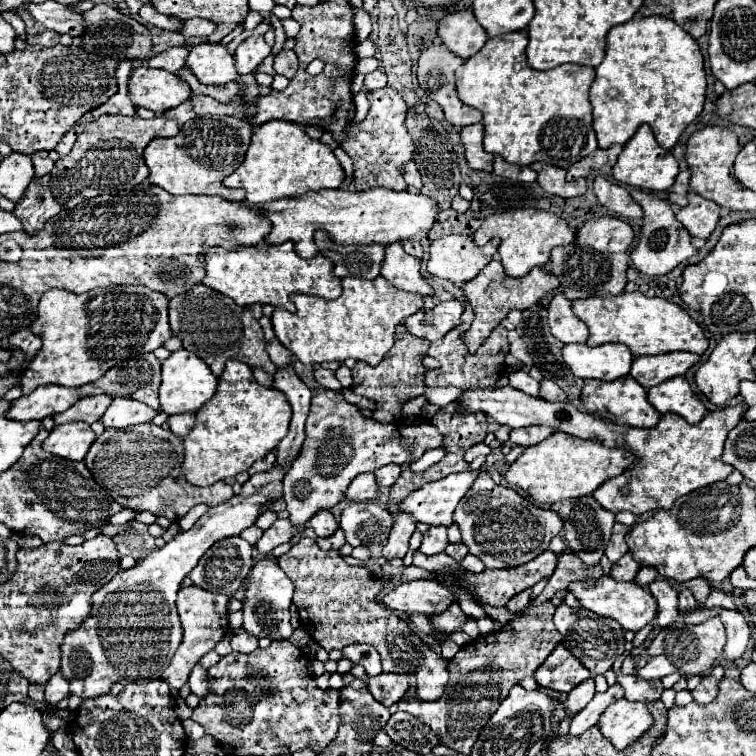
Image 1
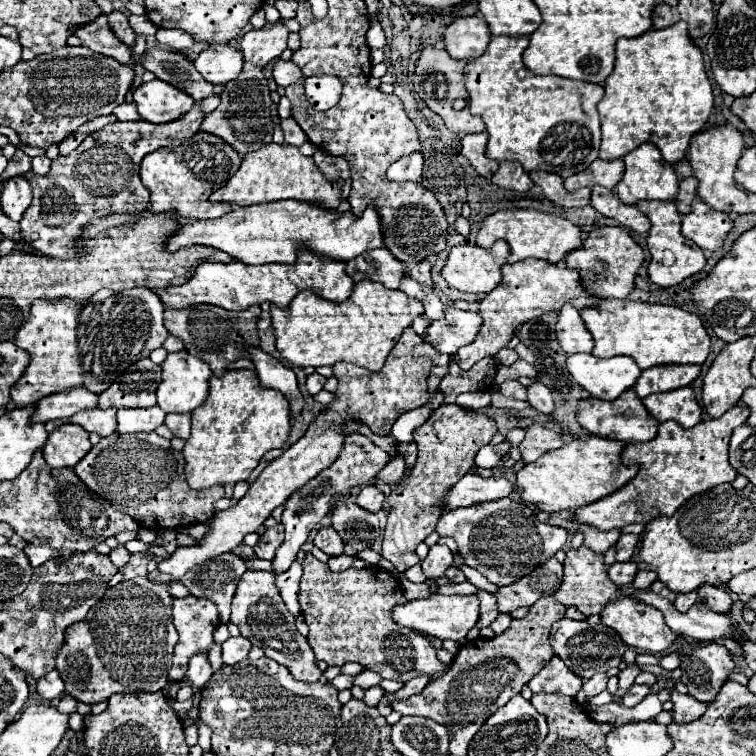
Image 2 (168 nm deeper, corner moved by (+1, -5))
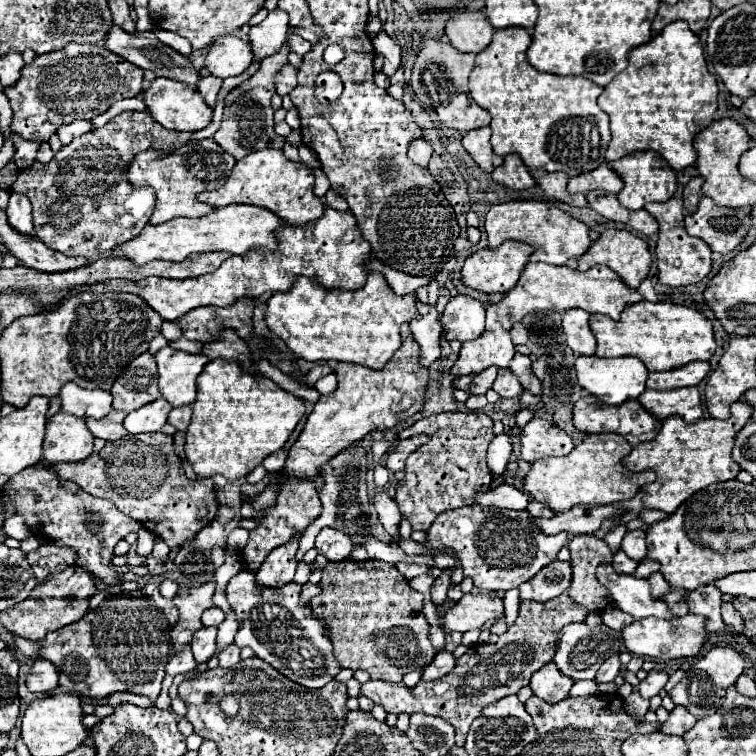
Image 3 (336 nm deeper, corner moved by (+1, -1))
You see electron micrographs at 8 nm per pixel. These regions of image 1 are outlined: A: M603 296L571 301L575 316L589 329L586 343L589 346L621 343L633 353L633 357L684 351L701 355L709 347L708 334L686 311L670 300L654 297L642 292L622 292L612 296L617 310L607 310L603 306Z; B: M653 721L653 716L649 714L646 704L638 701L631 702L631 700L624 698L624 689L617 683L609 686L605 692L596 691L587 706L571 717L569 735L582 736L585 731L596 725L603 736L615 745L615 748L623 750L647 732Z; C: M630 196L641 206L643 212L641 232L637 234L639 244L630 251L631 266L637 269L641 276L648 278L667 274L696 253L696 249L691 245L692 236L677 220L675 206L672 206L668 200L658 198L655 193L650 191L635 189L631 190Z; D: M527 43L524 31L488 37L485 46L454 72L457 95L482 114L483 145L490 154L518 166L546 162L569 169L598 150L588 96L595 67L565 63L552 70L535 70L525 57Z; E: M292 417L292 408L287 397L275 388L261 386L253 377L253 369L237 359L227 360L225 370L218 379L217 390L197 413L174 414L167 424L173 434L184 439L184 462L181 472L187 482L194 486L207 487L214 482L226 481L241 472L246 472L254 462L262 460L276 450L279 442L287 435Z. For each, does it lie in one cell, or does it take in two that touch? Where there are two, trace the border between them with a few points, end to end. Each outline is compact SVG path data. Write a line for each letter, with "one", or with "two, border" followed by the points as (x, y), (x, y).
A: one
B: two, border (623, 697), (615, 699), (598, 716), (595, 721), (596, 724)
C: one
D: one
E: two, border (196, 413), (194, 424), (184, 438)

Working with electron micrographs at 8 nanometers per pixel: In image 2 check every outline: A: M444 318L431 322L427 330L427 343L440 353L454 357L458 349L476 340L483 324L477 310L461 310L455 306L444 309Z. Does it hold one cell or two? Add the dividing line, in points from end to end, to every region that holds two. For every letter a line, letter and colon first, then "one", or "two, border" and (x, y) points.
A: one

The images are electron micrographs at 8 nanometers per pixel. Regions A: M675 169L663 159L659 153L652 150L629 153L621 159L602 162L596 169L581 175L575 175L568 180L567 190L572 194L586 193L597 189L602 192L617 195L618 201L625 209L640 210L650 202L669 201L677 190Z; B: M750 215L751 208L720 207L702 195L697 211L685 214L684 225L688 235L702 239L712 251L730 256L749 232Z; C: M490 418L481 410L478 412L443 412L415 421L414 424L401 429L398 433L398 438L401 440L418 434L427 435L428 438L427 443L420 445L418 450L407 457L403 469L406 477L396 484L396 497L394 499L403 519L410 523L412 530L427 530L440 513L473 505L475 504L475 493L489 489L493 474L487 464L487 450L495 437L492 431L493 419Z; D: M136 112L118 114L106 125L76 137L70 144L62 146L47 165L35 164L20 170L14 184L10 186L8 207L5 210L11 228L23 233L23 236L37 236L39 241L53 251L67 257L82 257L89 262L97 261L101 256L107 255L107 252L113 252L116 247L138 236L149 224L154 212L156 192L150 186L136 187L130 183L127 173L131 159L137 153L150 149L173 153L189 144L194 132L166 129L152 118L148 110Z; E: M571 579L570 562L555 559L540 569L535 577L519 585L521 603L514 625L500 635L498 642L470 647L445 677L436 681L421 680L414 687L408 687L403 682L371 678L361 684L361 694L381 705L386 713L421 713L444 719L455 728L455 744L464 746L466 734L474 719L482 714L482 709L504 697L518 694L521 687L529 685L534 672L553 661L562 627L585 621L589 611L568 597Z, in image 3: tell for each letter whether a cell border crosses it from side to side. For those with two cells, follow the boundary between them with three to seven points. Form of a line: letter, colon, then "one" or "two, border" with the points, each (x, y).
A: two, border (609, 163), (609, 166), (622, 181), (622, 186), (617, 194)
B: one
C: one
D: two, border (10, 192), (21, 192), (30, 201), (30, 214), (35, 235)
E: two, border (566, 592), (561, 592), (545, 601), (525, 599), (521, 602)

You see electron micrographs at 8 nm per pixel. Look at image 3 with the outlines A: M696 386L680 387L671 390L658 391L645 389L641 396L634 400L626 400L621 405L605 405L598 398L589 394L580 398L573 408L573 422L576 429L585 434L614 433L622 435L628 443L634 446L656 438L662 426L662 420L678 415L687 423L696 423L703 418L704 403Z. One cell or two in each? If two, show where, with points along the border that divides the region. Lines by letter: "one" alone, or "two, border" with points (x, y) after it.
A: two, border (637, 399), (651, 414), (661, 420)

